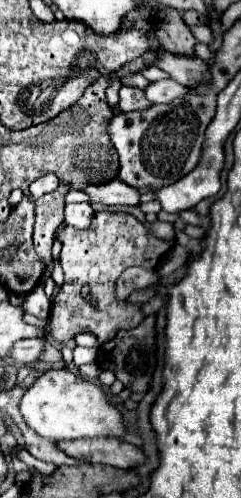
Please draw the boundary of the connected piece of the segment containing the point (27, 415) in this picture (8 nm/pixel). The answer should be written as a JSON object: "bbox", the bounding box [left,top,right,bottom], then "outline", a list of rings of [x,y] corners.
{"bbox":[19,368,125,442],"outline":[[[51,368],[37,376],[35,382],[25,390],[19,402],[19,412],[31,430],[53,442],[95,436],[121,436],[125,432],[121,414],[105,400],[101,386],[85,380],[79,374],[73,374],[67,368]]]}

